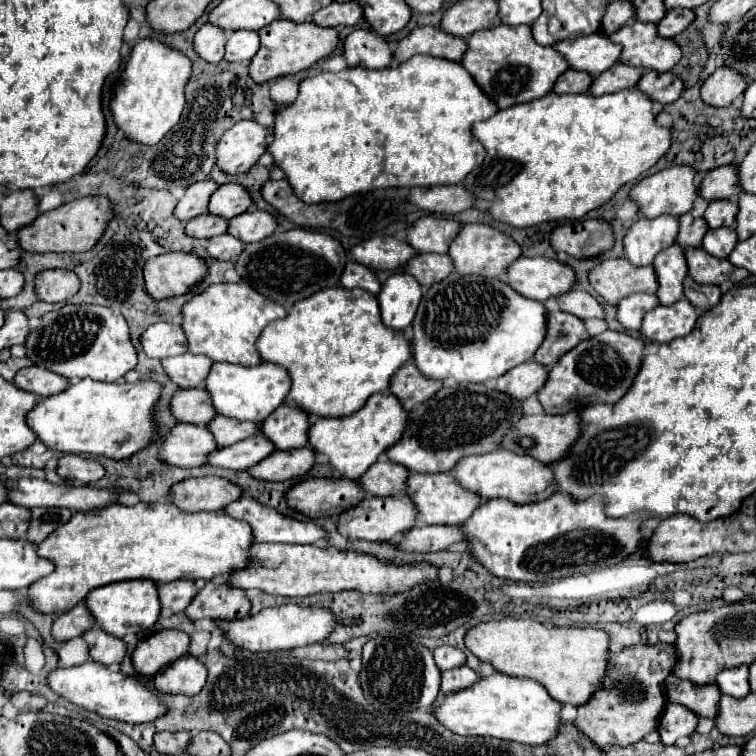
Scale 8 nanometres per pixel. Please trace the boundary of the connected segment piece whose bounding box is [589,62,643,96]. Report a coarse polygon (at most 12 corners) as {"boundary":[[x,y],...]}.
{"boundary":[[617,62],[599,74],[591,94],[601,96],[635,86],[643,70]]}

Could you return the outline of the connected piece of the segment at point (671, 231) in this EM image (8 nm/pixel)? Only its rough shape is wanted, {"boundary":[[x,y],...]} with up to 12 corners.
{"boundary":[[671,214],[639,218],[627,232],[625,256],[635,266],[653,258],[677,238]]}

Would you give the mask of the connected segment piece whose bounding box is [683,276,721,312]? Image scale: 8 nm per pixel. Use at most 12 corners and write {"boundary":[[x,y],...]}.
{"boundary":[[685,278],[685,298],[703,312],[721,300],[719,286]]}

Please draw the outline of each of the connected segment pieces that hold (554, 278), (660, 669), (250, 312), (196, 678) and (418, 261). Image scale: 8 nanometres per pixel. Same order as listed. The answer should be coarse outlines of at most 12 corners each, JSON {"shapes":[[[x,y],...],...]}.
{"shapes":[[[519,258],[507,282],[545,302],[577,284],[553,258]],[[673,644],[609,654],[575,726],[597,746],[655,732]],[[211,284],[183,308],[191,354],[255,366],[287,310],[249,284]],[[183,656],[155,676],[161,694],[195,696],[207,668]],[[417,254],[405,266],[421,286],[453,272],[449,254]]]}

